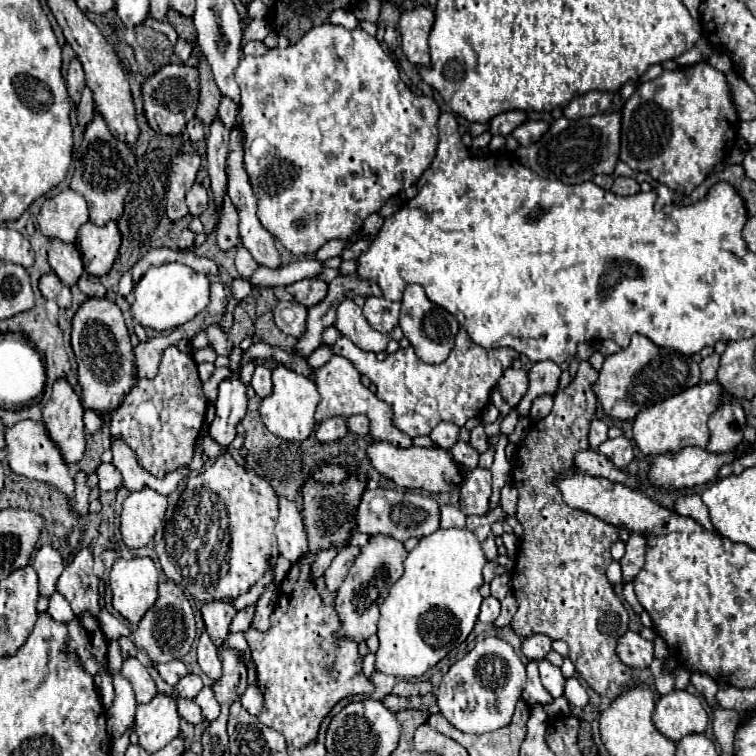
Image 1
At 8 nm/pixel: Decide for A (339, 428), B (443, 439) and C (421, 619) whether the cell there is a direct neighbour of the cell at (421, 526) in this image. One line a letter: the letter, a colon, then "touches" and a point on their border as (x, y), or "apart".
A: apart
B: apart
C: touches (430, 533)

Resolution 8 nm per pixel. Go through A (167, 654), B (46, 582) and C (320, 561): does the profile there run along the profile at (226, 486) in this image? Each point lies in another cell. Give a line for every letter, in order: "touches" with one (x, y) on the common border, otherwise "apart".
A: touches (177, 584)
B: apart
C: apart

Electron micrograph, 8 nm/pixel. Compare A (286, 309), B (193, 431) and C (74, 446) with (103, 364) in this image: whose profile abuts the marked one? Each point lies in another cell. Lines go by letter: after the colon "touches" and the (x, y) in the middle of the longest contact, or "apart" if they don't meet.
A: apart
B: touches (124, 397)
C: touches (81, 401)

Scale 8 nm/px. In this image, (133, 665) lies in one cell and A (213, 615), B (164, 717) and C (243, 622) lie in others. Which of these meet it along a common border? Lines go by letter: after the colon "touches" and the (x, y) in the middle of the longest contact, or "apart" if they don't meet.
A: apart
B: touches (149, 700)
C: apart

